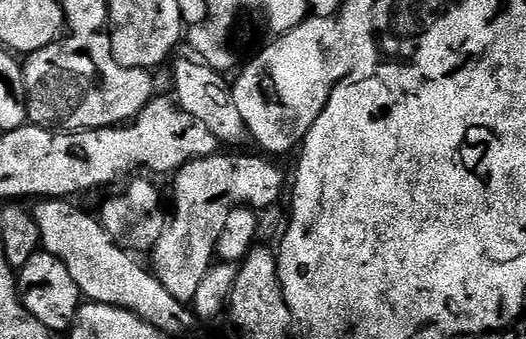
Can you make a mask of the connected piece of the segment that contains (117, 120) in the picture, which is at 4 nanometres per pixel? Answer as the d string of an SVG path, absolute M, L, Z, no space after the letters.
M105 32L92 34L91 36L75 36L74 34L69 34L68 36L62 37L60 40L53 42L47 48L37 50L34 54L28 55L28 57L24 59L23 69L25 71L25 97L29 104L30 115L37 116L37 114L41 114L41 118L39 118L40 125L46 128L52 128L58 132L98 130L104 126L120 126L128 123L130 120L136 119L138 115L144 111L141 109L143 109L144 106L153 98L154 75L148 70L140 70L139 68L123 68L123 64L119 64L119 62L115 60L115 56L111 52L109 35Z

